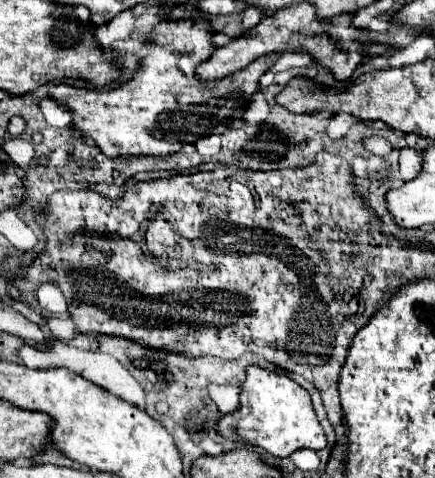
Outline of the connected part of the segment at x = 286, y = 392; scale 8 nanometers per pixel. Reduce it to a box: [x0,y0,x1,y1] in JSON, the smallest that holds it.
[218,365,328,457]

